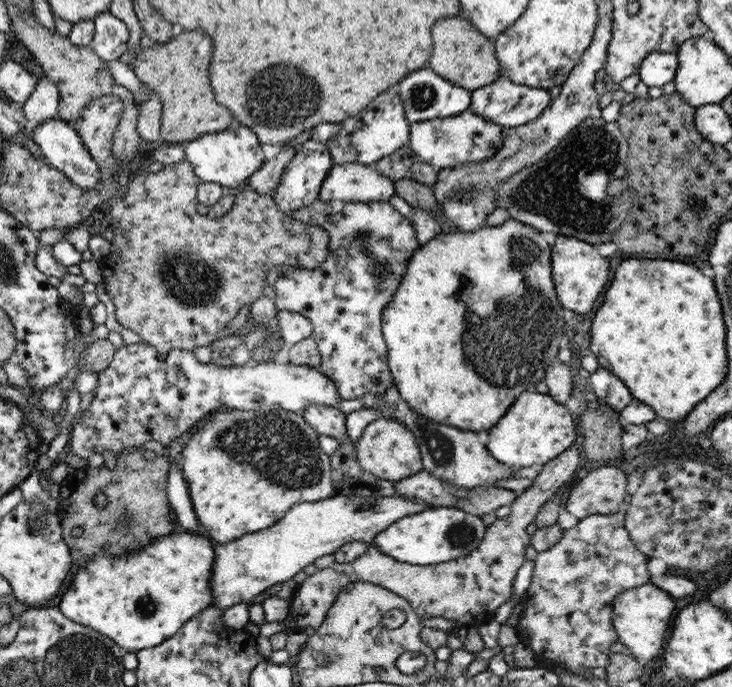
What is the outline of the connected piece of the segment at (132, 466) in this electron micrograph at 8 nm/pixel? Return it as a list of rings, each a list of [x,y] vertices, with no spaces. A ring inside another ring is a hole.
[[[125,447],[119,455],[115,455],[114,470],[105,466],[99,468],[81,467],[70,470],[61,482],[61,492],[57,495],[58,508],[56,514],[60,518],[62,539],[69,547],[69,556],[73,560],[73,568],[79,568],[87,560],[93,558],[93,552],[105,552],[107,538],[107,554],[109,556],[127,556],[145,546],[145,542],[153,542],[157,536],[175,534],[177,526],[173,511],[166,497],[166,482],[169,464],[163,455],[147,462],[143,458],[143,448]],[[103,493],[107,503],[98,508],[93,505],[93,498]],[[73,526],[81,528],[79,536],[71,535]]]

